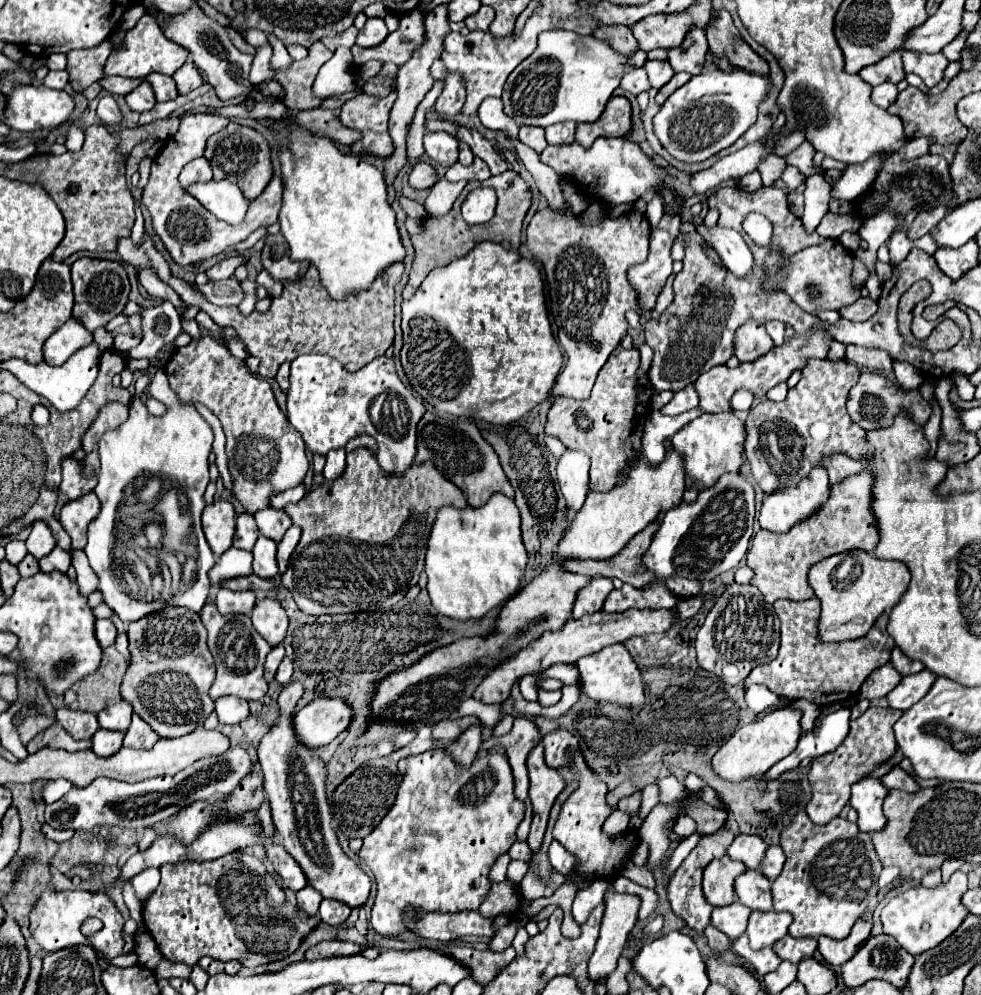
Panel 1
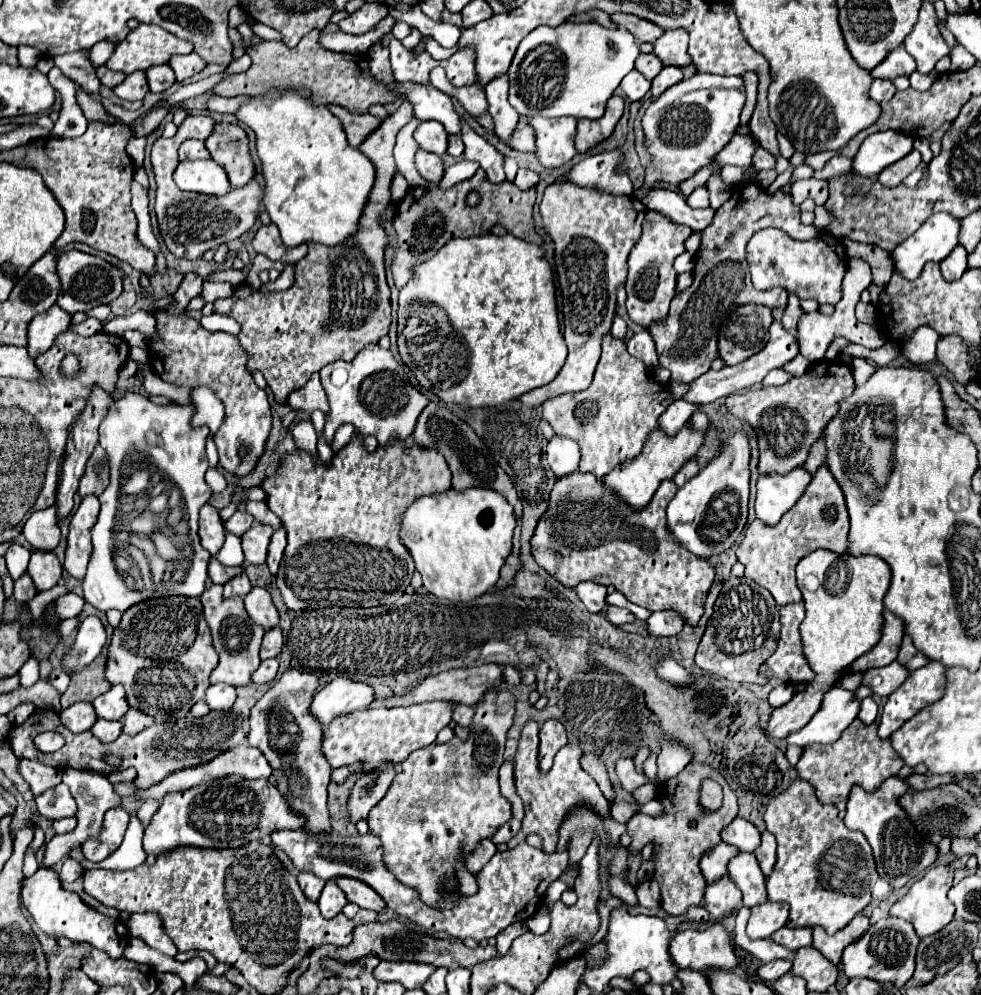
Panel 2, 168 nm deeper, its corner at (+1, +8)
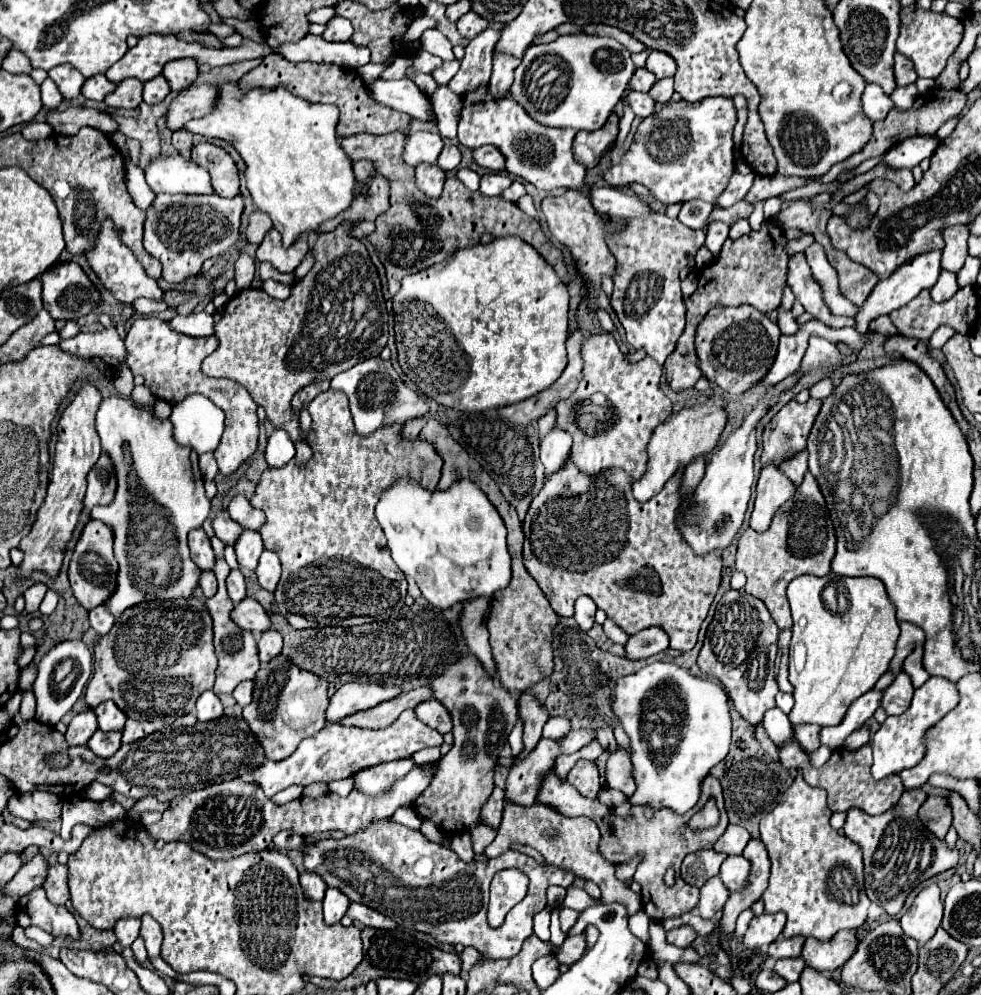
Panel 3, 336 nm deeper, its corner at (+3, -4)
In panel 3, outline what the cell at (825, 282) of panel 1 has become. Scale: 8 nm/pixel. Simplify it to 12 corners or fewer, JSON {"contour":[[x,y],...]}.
{"contour":[[803,254],[789,260],[787,282],[805,312],[831,328],[853,317],[829,316]]}

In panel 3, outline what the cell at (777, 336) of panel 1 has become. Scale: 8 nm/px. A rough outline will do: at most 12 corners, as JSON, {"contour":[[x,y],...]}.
{"contour":[[815,318],[795,334],[781,336],[777,360],[761,386],[777,384],[801,366],[813,332],[835,336]]}

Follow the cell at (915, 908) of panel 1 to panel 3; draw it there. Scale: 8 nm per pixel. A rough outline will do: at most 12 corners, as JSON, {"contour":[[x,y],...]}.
{"contour":[[939,886],[923,888],[901,916],[907,936],[925,944],[943,918]]}

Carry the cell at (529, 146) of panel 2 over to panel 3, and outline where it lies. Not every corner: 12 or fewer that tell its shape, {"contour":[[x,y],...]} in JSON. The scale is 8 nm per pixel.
{"contour":[[493,146],[473,150],[473,160],[481,168],[503,170],[505,160]]}

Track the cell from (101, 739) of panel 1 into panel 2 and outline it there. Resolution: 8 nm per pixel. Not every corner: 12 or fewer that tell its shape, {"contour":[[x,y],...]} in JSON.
{"contour":[[101,720],[93,724],[93,732],[101,742],[119,738],[121,720]]}

